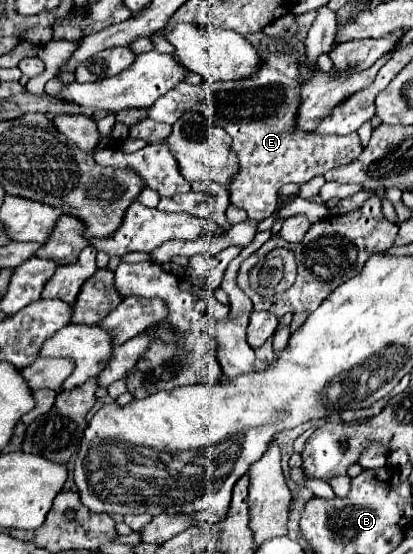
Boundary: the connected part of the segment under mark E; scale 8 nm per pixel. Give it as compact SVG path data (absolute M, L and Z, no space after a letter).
M279 44L261 60L259 72L251 74L251 78L213 84L181 82L149 108L149 118L165 124L173 124L187 110L197 110L231 136L233 152L239 162L229 186L231 204L243 208L247 216L257 222L275 212L281 186L289 182L305 184L331 168L353 162L363 152L359 134L319 138L315 132L299 130L297 114L303 86L299 66L297 50L289 44Z

